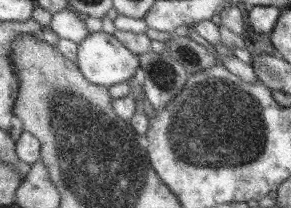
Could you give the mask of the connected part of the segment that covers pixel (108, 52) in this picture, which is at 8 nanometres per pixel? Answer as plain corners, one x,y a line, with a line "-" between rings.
103,30
87,35
78,44
75,60
89,82
107,88
129,80
139,61
134,51

